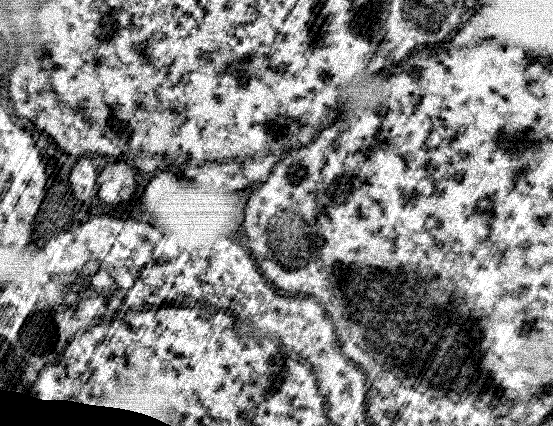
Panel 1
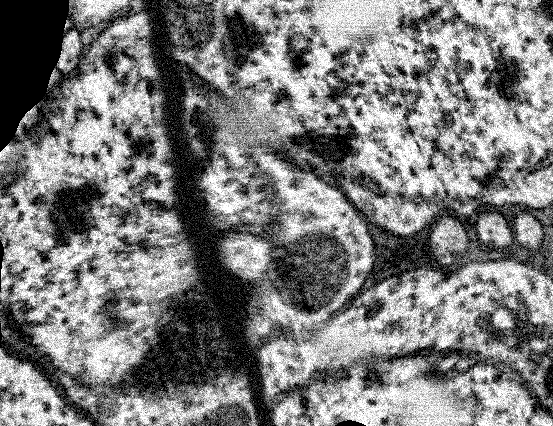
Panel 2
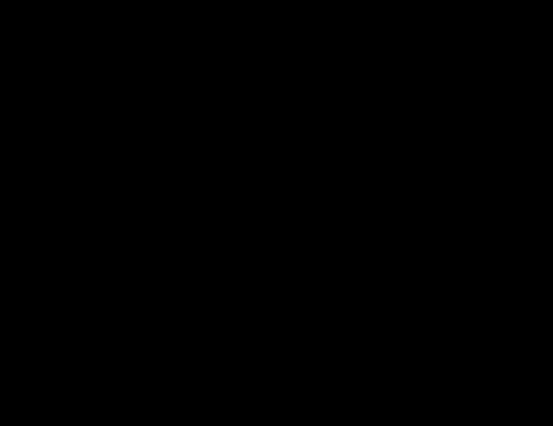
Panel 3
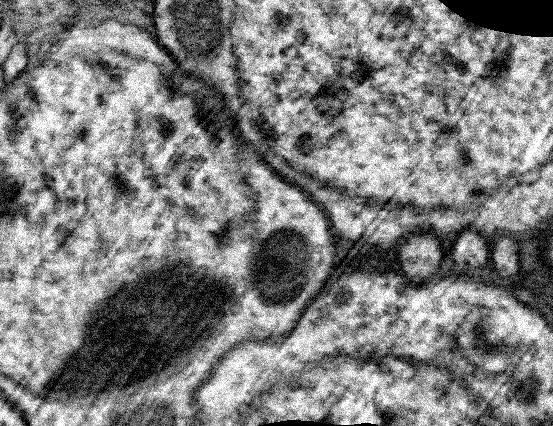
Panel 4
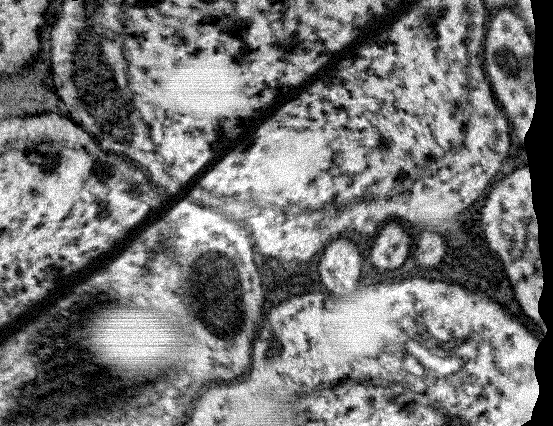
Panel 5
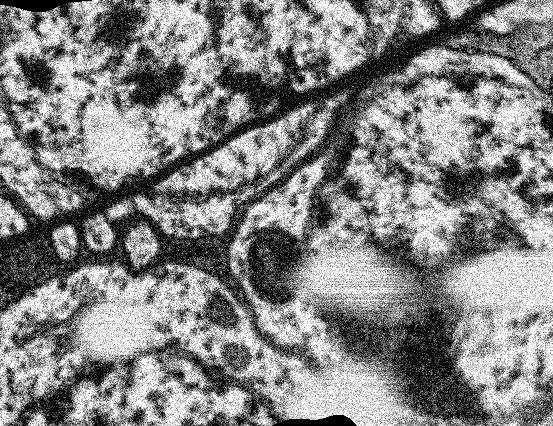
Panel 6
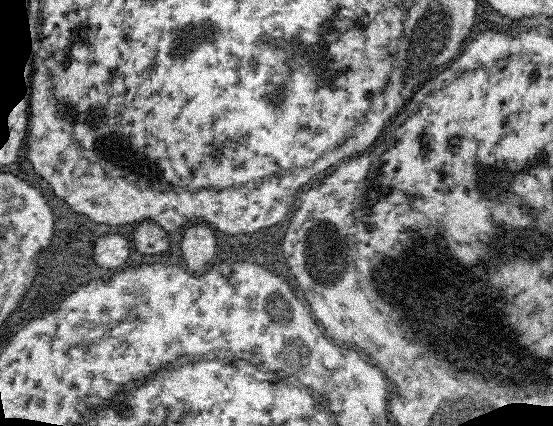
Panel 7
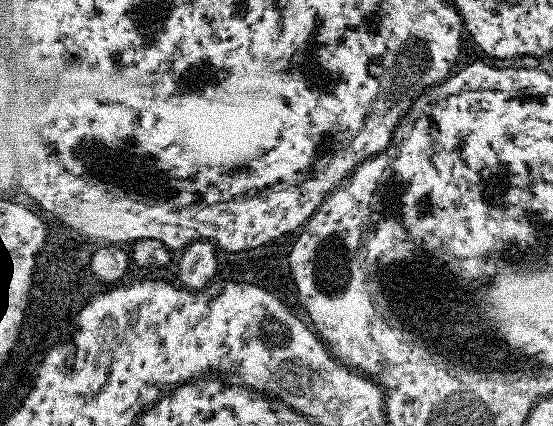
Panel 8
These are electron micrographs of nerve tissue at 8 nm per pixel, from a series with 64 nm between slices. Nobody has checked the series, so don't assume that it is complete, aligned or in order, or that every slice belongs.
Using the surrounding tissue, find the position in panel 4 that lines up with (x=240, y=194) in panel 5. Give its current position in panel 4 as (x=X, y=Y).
(x=323, y=176)

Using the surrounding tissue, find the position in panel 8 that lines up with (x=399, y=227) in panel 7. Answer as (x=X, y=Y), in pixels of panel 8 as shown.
(x=406, y=236)

